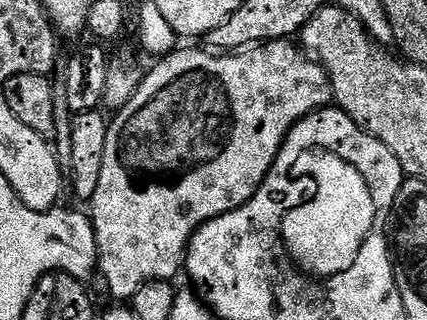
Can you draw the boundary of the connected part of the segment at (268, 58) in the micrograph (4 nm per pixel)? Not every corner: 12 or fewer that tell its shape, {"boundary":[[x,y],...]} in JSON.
{"boundary":[[179,48],[109,119],[88,203],[114,298],[254,198],[325,68]]}

